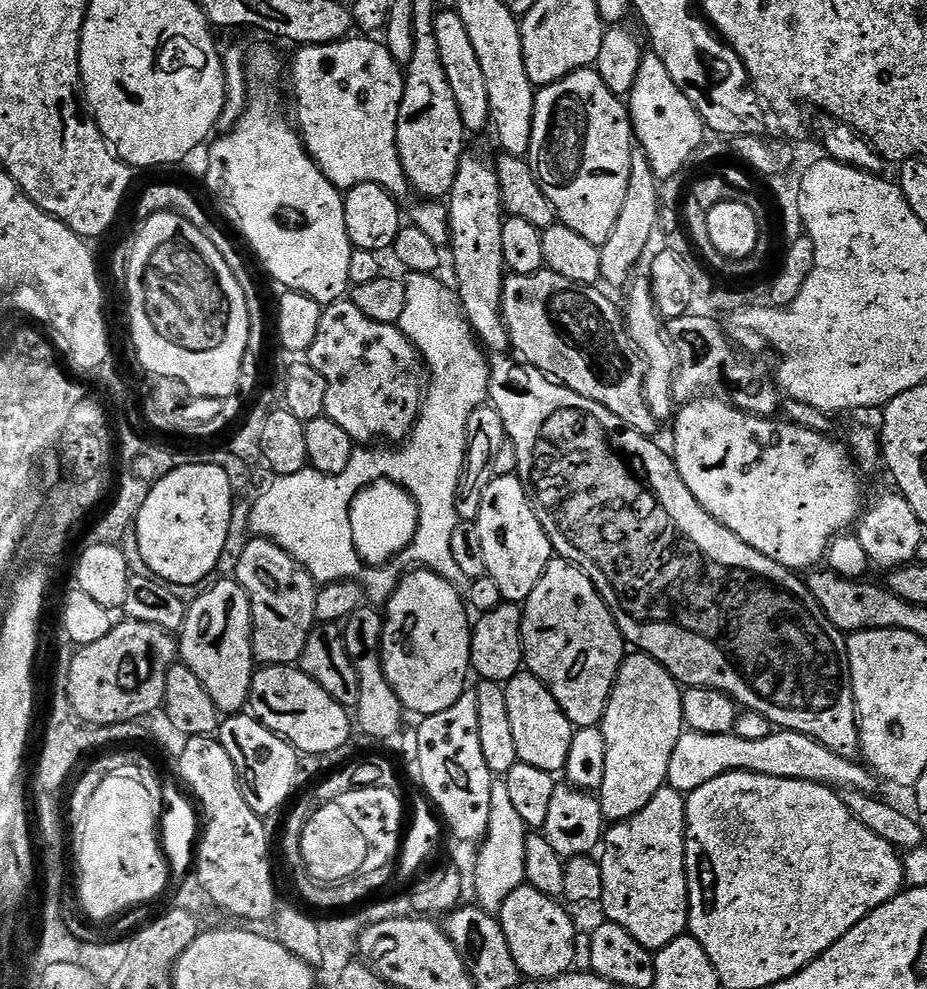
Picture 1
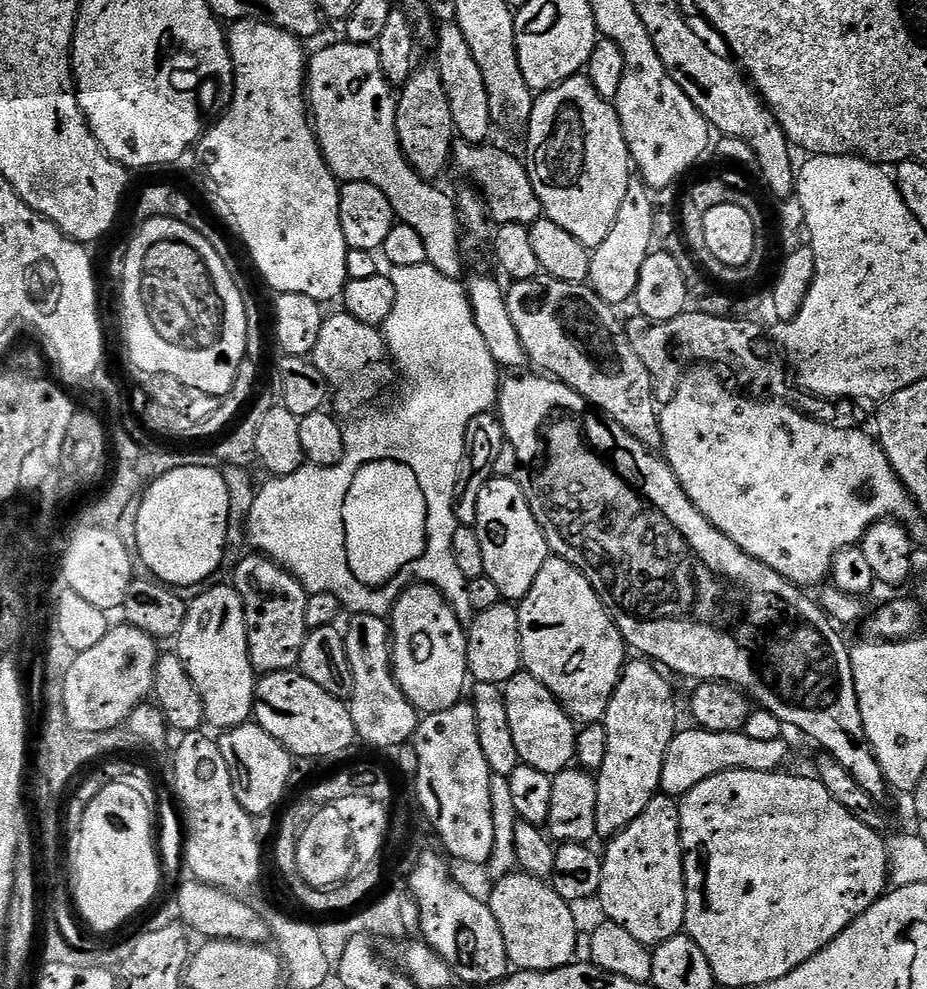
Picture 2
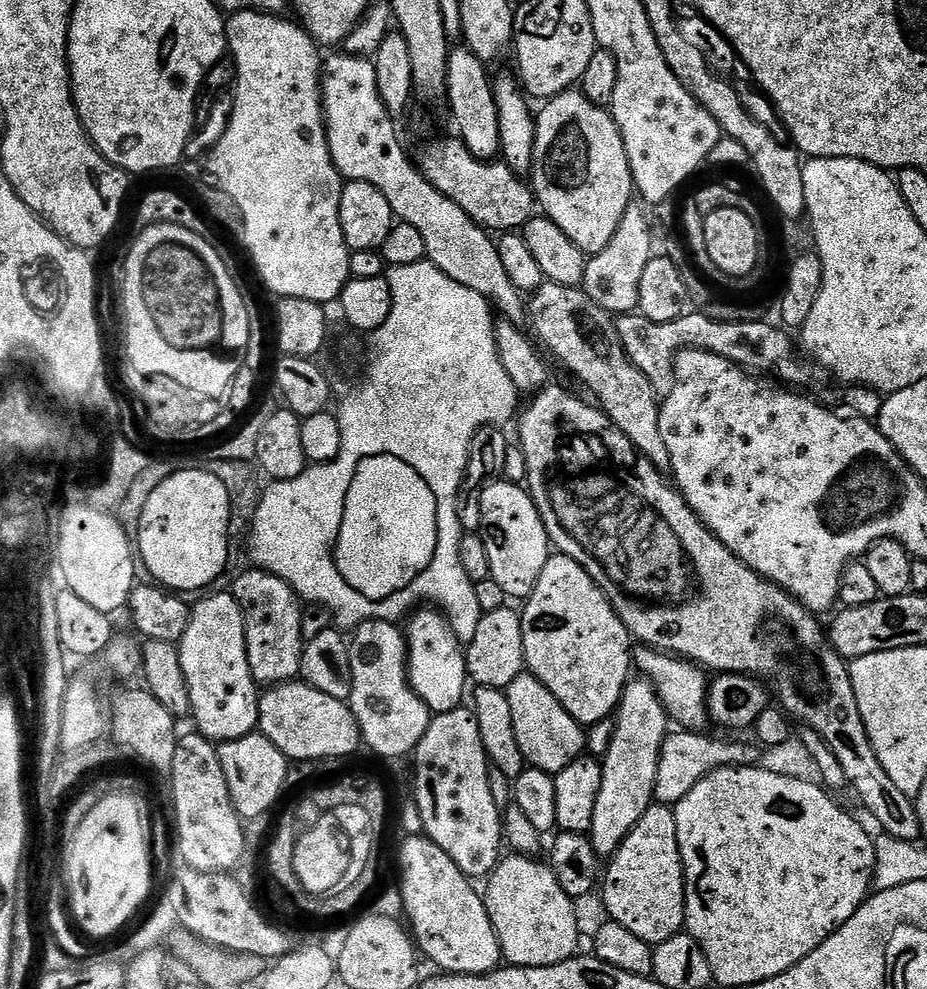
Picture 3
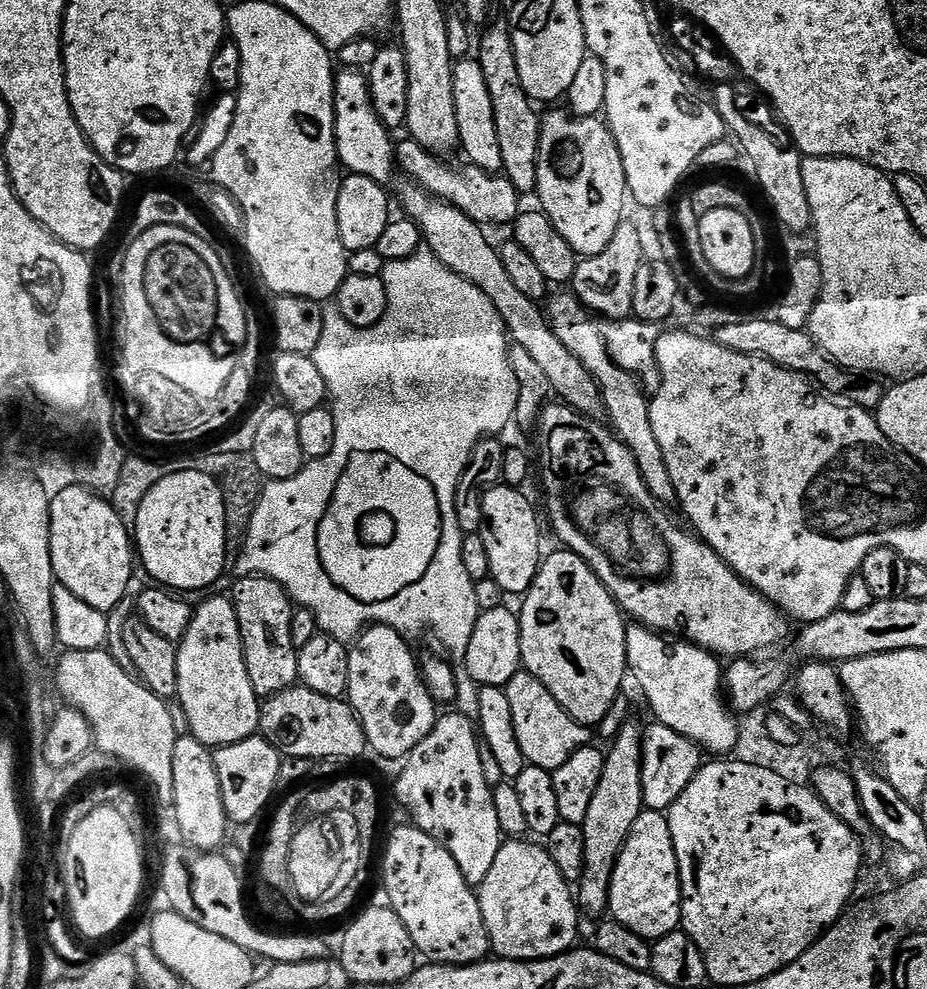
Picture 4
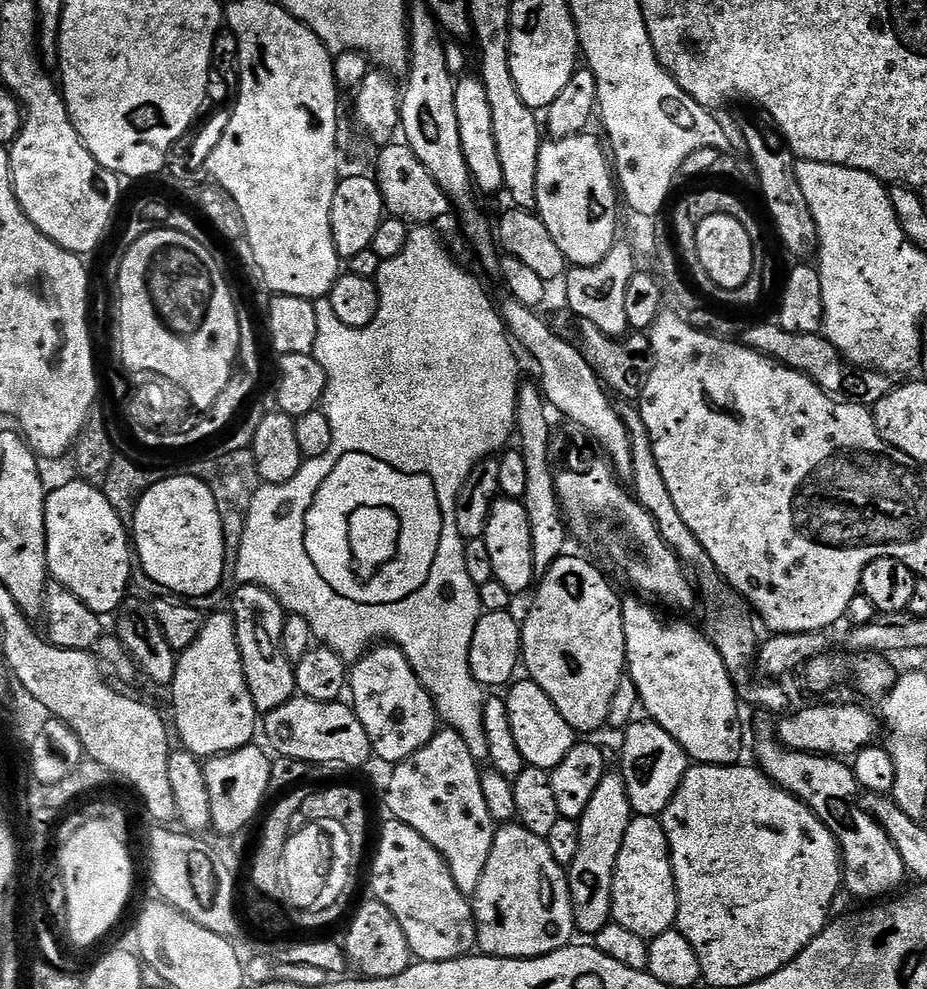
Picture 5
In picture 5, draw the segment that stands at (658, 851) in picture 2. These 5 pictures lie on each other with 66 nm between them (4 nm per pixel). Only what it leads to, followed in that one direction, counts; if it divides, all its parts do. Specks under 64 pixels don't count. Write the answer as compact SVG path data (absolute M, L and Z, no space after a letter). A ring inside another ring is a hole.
M633 815L612 879L612 920L651 942L658 934L673 931L677 914L674 870L663 823L654 816Z

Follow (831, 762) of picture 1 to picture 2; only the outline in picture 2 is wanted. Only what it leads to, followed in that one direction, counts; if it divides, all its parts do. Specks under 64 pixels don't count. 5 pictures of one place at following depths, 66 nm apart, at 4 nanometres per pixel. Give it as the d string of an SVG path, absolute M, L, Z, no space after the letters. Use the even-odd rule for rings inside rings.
M688 726L688 729L677 731L670 746L666 750L666 758L662 762L662 778L660 792L665 796L683 798L698 782L706 782L706 778L714 778L714 774L733 772L734 770L754 770L755 772L774 772L785 767L784 759L788 756L788 748L783 739L774 742L758 742L742 732L707 732L705 728Z

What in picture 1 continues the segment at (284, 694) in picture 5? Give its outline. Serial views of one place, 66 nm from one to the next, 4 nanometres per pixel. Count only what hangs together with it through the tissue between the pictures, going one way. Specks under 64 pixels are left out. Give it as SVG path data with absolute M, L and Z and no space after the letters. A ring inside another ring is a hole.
M263 538L249 539L246 550L242 550L242 559L238 562L235 581L246 590L250 610L252 611L252 655L261 665L295 665L306 650L306 638L310 638L316 619L316 593L318 585L312 575L300 565L282 546Z

